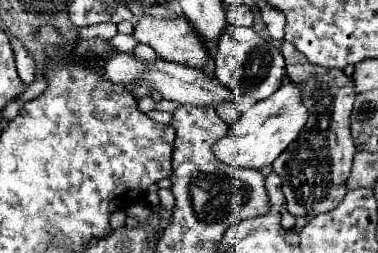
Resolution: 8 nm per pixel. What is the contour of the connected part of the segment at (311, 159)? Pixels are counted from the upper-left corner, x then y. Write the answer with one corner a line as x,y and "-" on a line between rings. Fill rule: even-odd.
283,42
281,52
287,60
287,78
301,86
301,100
309,108
309,120
297,140
291,142
273,162
273,172
283,180
287,210
297,218
313,218
323,212
331,212
331,208
335,208
335,204
339,204
347,194
347,178
357,152
349,132
355,90
353,80
341,70
311,64
293,44

